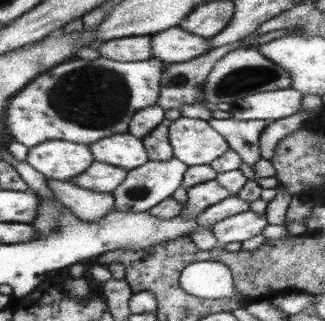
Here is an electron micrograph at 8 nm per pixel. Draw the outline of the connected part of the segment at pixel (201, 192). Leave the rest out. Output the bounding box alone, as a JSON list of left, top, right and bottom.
[178,180,230,218]

